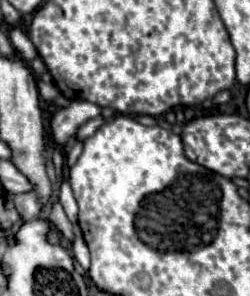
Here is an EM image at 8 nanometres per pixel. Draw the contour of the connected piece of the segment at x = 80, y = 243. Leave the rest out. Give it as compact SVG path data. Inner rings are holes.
M79 236L73 242L73 253L77 262L85 269L88 270L91 264L90 253L84 238Z

